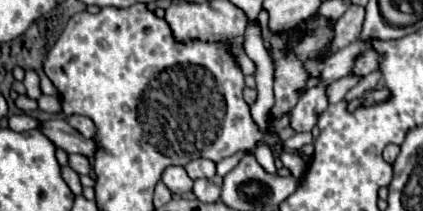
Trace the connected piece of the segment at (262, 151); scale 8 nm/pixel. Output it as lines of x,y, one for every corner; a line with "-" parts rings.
258,145
258,149
254,149
254,157
256,157
256,161
258,161
268,173
276,173
274,157
272,157
272,151
270,151
268,145

